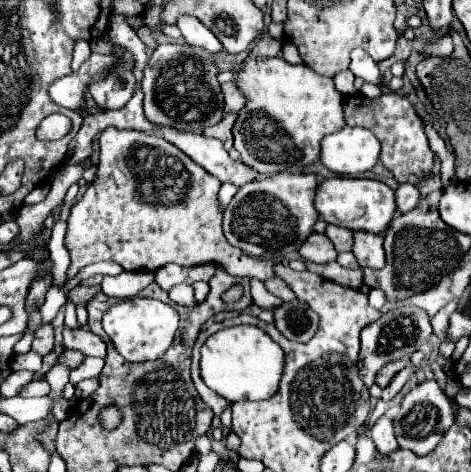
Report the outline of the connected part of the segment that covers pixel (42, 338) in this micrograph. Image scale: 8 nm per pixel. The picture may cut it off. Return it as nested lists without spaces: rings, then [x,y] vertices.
[[[45,324],[41,326],[37,332],[35,332],[35,338],[33,338],[33,346],[31,350],[45,356],[49,354],[53,348],[53,326],[51,324]]]

